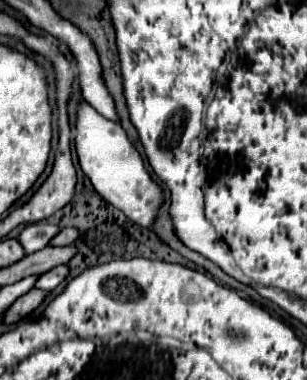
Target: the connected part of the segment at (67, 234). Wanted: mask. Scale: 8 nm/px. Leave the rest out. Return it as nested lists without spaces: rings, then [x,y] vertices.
[[[65,227],[59,235],[55,235],[53,237],[53,241],[49,243],[49,245],[57,245],[57,247],[63,247],[63,245],[73,245],[75,243],[75,239],[79,237],[79,233],[75,231],[75,227]]]

